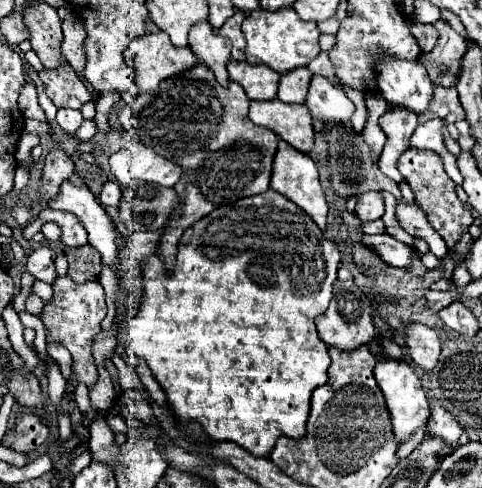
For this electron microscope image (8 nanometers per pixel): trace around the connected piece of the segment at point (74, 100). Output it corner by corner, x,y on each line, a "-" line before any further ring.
63,62
63,66
59,66
59,70
43,68
39,72
39,78
45,86
47,96
53,100
53,104
57,108
65,106
65,108
79,110
87,100
91,100
85,84
77,78
77,74
69,62

